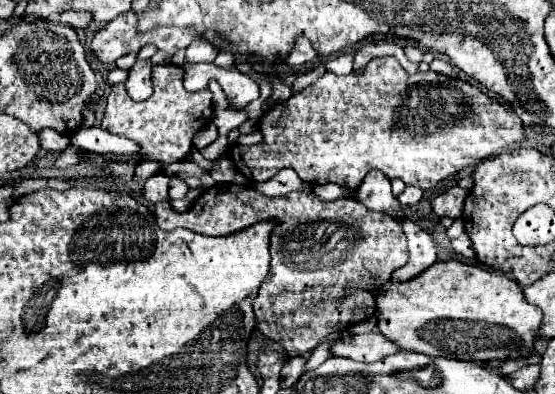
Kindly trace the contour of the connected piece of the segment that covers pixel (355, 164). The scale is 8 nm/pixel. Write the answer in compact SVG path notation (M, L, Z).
M373 58L369 62L369 66L365 68L363 74L347 74L347 76L337 76L337 74L323 74L315 84L307 86L303 92L299 94L293 94L287 102L271 108L267 114L263 114L263 124L259 126L259 130L263 132L263 142L261 144L255 144L255 146L241 146L241 144L233 144L229 150L231 150L231 160L233 160L233 166L243 174L247 176L251 182L265 182L269 178L275 176L275 172L283 170L283 168L293 168L299 178L303 182L309 182L309 184L327 184L327 182L335 182L347 190L355 190L361 186L363 178L375 168L375 170L381 170L383 174L387 174L391 180L393 178L401 178L405 184L411 184L411 186L417 186L421 190L431 190L441 180L445 180L449 174L455 174L459 172L461 168L465 166L471 166L487 156L491 156L493 152L497 152L499 148L509 148L509 146L517 146L521 140L523 140L523 122L519 118L515 118L515 114L511 112L511 108L505 108L503 104L499 104L497 100L489 98L487 94L483 94L477 86L469 84L469 82L461 82L461 80L451 80L451 78L445 78L441 74L435 74L435 72L417 72L415 76L407 76L405 70L401 70L401 64L395 60L395 58Z

